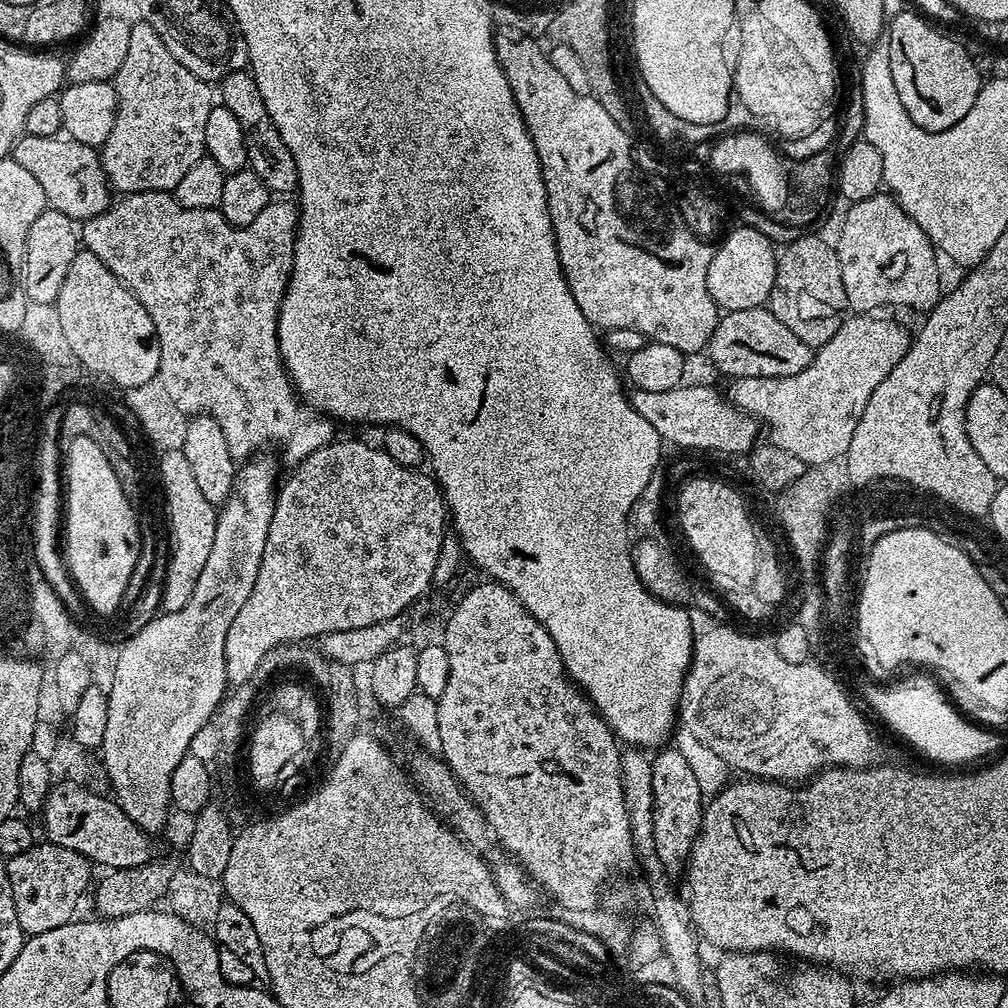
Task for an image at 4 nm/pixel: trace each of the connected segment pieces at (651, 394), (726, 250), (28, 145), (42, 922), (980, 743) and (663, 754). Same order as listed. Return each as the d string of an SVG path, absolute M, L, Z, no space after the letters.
M685 383L674 390L666 390L659 392L658 390L650 390L649 392L631 393L630 399L634 410L638 410L638 414L642 414L642 418L646 418L646 422L650 422L650 426L654 426L654 430L658 430L661 441L677 444L680 448L701 448L704 454L712 454L708 452L732 452L728 454L740 454L736 452L751 453L754 445L757 443L756 428L758 424L753 417L746 412L741 412L735 408L716 388L711 388L708 384L691 384Z
M737 226L724 241L713 251L710 270L706 274L706 286L710 290L710 298L714 298L717 309L724 312L734 310L750 310L768 303L768 296L774 286L774 274L776 273L776 258L778 252L772 241L766 239L758 230Z
M23 135L12 147L10 158L28 171L42 186L48 207L66 214L72 220L83 222L92 220L98 214L108 211L114 200L104 167L97 149L77 140L67 138L34 138Z
M57 844L43 847L33 846L6 860L14 910L18 914L18 926L22 926L25 937L46 934L46 930L58 930L58 926L72 923L84 891L86 896L94 880L94 865L82 854Z
M913 674L901 687L871 691L866 704L881 716L879 719L885 725L900 729L905 734L905 745L913 744L922 755L940 764L964 764L998 748L995 732L985 735L979 723L965 718L931 675Z
M664 746L651 757L653 772L653 828L658 858L668 874L683 869L700 833L706 797L698 788L697 779L675 746Z

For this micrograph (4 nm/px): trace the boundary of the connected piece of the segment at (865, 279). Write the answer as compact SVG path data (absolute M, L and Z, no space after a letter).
M877 194L857 200L844 216L840 224L840 237L834 240L838 262L842 266L842 286L846 286L846 298L849 309L856 314L872 314L875 308L884 308L887 304L901 304L904 308L917 308L920 314L927 313L942 295L940 288L940 268L936 265L938 253L926 238L926 234L906 210L891 194Z

